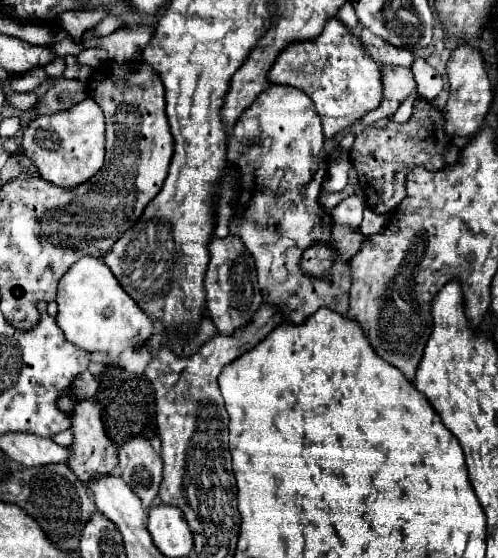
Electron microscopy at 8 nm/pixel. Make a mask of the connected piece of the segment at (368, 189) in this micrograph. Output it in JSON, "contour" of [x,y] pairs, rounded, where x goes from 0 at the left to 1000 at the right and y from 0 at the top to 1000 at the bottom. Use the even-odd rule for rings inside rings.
{"contour":[[[849,174],[833,177],[821,217],[781,217],[773,228],[741,228],[721,238],[701,281],[721,314],[721,332],[733,346],[737,371],[757,385],[789,382],[801,371],[801,360],[813,353],[813,314],[837,296],[853,296],[861,306],[894,303],[898,292],[890,274],[898,271],[898,260],[902,242],[894,235],[894,210]]]}

